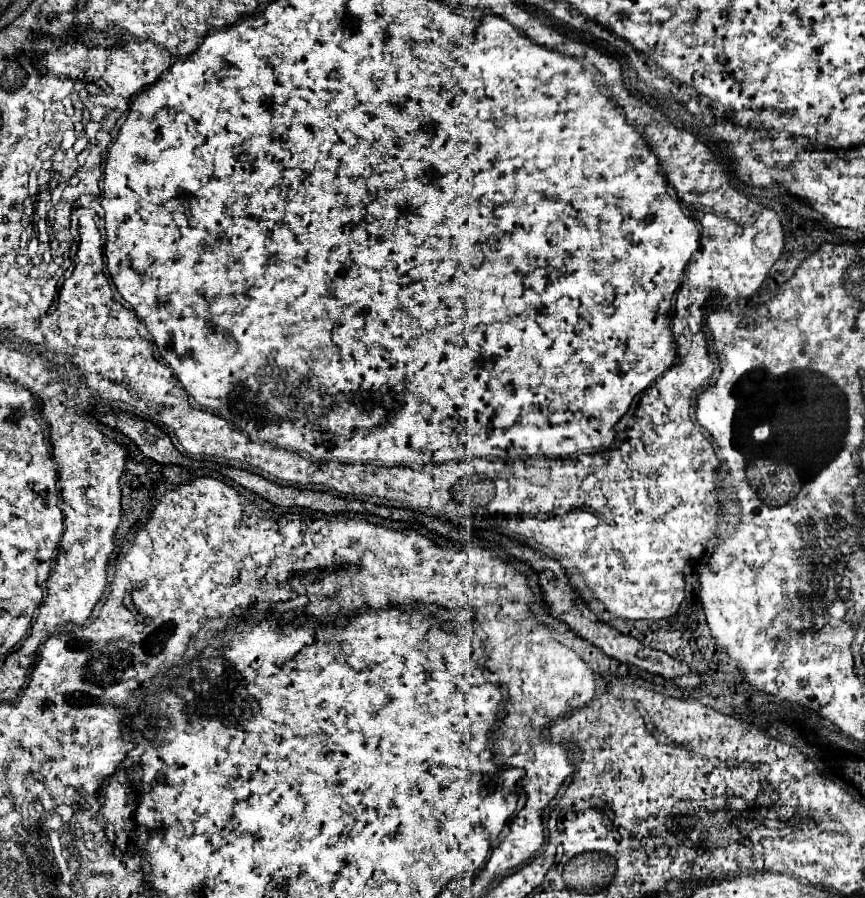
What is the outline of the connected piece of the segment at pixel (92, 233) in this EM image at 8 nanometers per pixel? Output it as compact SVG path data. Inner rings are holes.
M85 208L85 214L79 214L79 227L83 244L103 244L97 222L102 221L91 208Z

